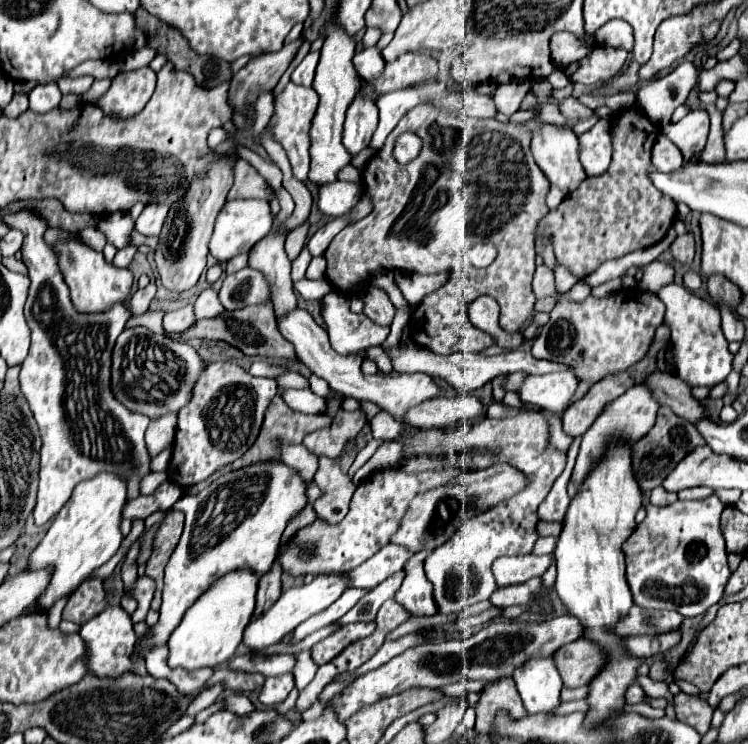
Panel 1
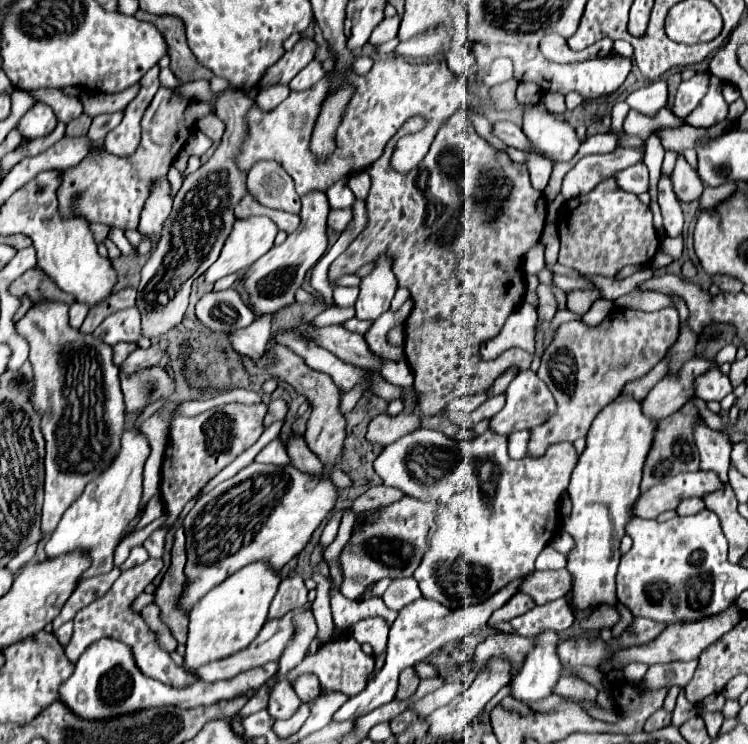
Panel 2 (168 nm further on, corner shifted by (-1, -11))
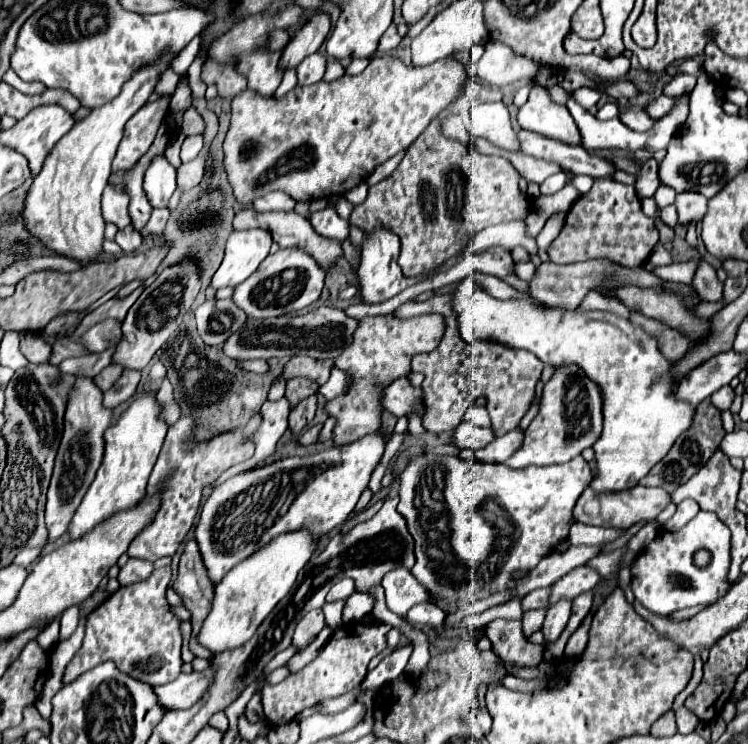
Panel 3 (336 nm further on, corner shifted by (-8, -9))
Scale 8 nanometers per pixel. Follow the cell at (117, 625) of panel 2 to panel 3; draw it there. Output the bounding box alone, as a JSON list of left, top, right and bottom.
[64,566,182,686]

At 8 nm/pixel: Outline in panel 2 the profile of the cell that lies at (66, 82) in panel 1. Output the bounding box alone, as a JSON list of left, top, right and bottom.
[28,88,83,124]

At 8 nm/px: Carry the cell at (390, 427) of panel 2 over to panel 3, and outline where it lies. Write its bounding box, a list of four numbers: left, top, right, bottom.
[326,314,446,444]

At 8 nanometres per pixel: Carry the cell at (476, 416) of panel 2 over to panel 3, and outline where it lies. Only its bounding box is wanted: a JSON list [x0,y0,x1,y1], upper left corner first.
[464,406,490,426]

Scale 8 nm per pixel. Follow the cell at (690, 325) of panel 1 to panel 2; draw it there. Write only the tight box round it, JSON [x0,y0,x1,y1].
[695,368,731,402]

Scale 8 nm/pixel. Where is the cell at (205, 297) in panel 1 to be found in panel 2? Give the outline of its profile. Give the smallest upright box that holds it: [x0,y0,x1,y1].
[229,314,271,358]

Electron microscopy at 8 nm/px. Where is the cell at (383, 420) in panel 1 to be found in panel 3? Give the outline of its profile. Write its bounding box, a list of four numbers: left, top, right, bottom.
[398,448,590,612]

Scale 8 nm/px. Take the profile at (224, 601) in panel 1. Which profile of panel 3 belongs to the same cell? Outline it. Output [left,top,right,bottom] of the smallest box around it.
[198,532,314,656]

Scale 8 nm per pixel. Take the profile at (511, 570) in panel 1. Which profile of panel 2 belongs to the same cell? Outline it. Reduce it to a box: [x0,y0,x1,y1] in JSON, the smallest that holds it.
[519,568,573,606]

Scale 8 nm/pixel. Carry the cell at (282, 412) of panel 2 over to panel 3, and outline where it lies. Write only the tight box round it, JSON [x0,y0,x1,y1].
[286,378,318,408]

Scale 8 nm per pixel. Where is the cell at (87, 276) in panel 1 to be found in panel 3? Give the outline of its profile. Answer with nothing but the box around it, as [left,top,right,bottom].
[22,54,174,268]

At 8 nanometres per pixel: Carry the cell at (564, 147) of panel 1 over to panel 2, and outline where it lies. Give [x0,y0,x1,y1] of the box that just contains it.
[521,104,581,162]

